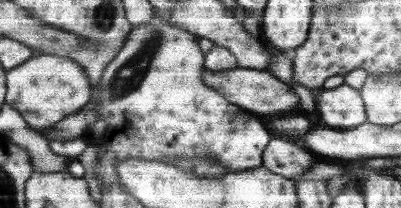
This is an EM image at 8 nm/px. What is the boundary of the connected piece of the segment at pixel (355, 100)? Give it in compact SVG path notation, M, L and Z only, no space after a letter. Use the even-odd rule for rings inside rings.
M343 83L316 93L316 111L325 126L334 129L351 129L366 122L366 113L360 91Z

